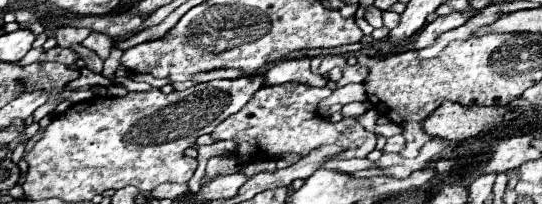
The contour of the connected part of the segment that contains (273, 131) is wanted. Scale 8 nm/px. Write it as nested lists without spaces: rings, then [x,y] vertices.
[[[281,84],[281,86],[263,86],[243,108],[241,112],[223,120],[211,134],[213,140],[233,140],[237,144],[237,156],[241,162],[251,160],[269,160],[279,158],[281,154],[293,152],[307,156],[313,148],[323,144],[339,144],[345,151],[335,159],[365,158],[375,150],[375,134],[367,132],[354,117],[344,117],[340,122],[329,122],[317,114],[317,104],[325,100],[325,88],[313,88],[305,84]]]

